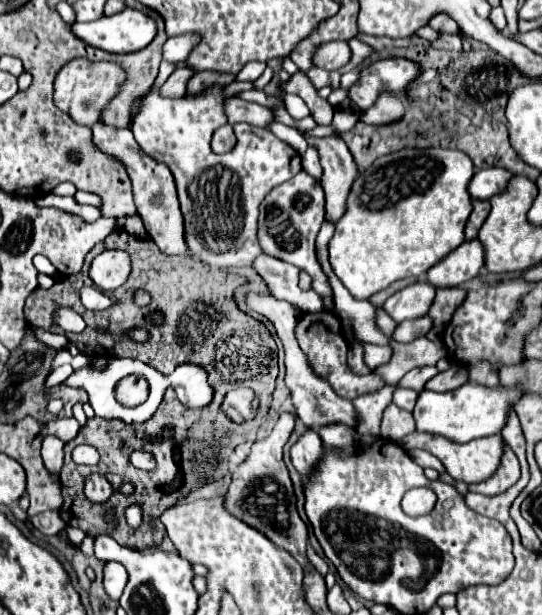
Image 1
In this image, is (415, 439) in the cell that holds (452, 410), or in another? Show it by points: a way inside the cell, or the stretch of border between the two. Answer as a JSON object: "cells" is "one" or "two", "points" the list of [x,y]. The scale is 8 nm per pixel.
{"cells":"two","points":[[416,431],[444,436],[447,440],[452,440],[459,444],[501,433]]}

